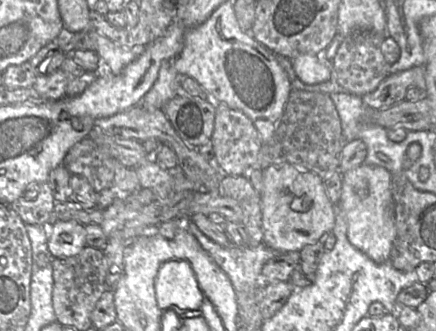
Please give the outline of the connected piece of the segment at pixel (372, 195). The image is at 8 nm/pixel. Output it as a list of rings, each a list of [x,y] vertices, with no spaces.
[[[361,164],[343,173],[341,178],[338,203],[345,214],[349,242],[376,264],[388,262],[396,236],[392,174],[384,167]]]

